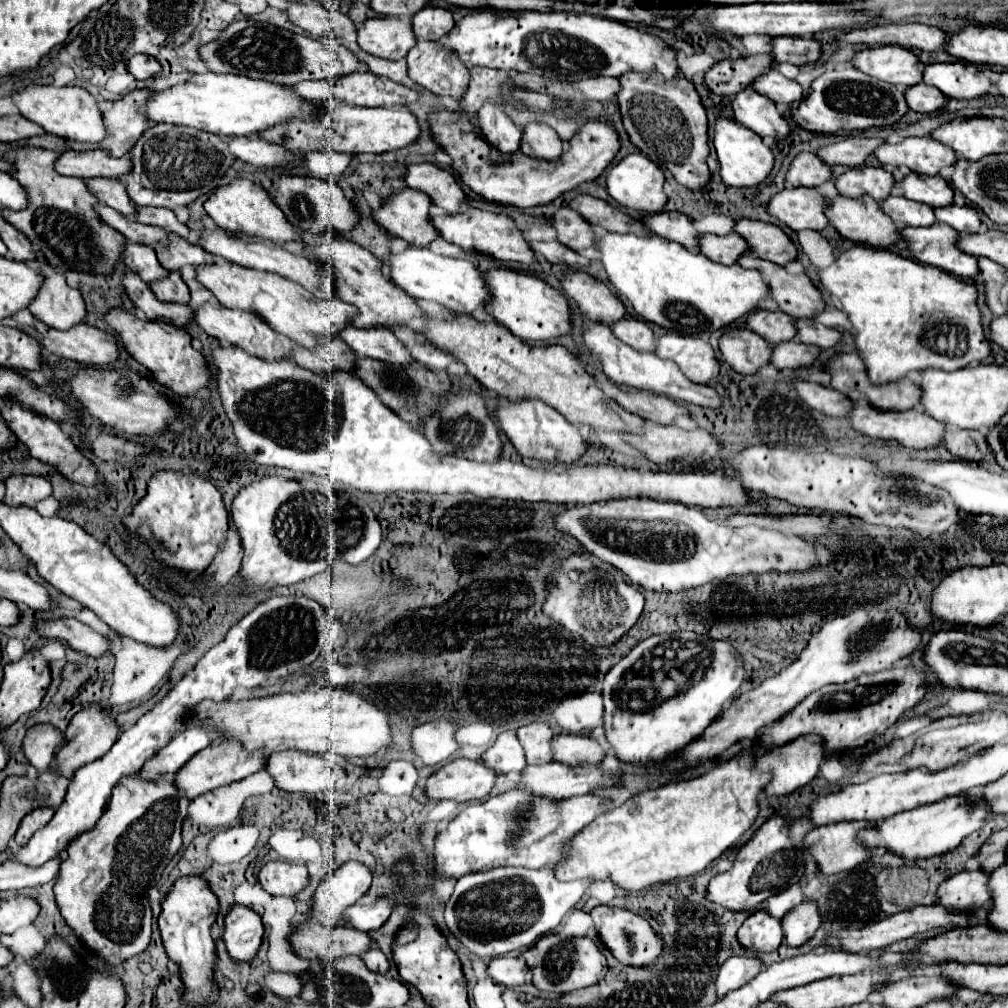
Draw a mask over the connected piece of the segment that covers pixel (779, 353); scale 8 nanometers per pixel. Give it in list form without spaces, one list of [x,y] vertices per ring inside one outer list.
[[[789,340],[773,346],[771,364],[777,370],[795,370],[795,368],[811,366],[819,358],[819,354],[821,354],[819,346],[807,346],[803,342]]]

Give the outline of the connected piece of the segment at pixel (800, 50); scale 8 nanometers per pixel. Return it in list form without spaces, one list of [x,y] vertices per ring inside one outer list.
[[[789,38],[773,40],[773,56],[777,62],[791,62],[795,66],[813,64],[821,58],[821,42],[815,38]]]

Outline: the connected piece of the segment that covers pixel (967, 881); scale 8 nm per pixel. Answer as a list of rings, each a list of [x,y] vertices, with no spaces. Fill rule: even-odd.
[[[963,870],[953,874],[939,884],[937,900],[951,912],[973,912],[991,900],[987,878],[989,874],[981,870]]]

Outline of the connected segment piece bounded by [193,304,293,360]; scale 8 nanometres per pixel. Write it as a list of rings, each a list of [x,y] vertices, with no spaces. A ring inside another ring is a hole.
[[[203,304],[199,310],[193,310],[193,312],[195,312],[195,324],[201,326],[209,336],[221,340],[223,344],[235,344],[235,346],[243,348],[247,354],[263,358],[263,360],[289,358],[289,350],[293,346],[291,338],[271,330],[253,312],[239,312],[239,310],[229,310],[229,308],[213,308],[211,304]]]

